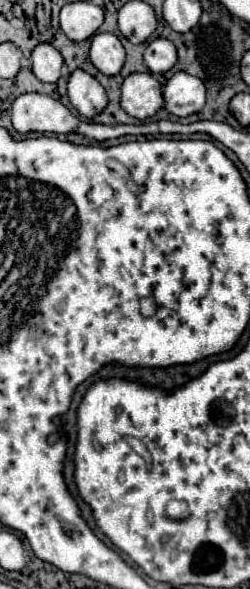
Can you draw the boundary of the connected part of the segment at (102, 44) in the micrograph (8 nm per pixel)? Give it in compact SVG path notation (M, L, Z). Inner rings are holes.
M97 33L91 39L91 63L103 75L117 75L125 63L125 49L113 33Z

